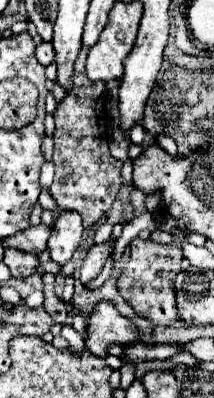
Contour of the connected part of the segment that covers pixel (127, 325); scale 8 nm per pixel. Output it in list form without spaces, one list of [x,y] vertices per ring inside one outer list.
[[[100,302],[94,312],[88,316],[88,338],[86,348],[104,358],[108,346],[112,344],[132,344],[138,340],[138,330],[134,324],[120,316],[118,310],[110,302]]]

